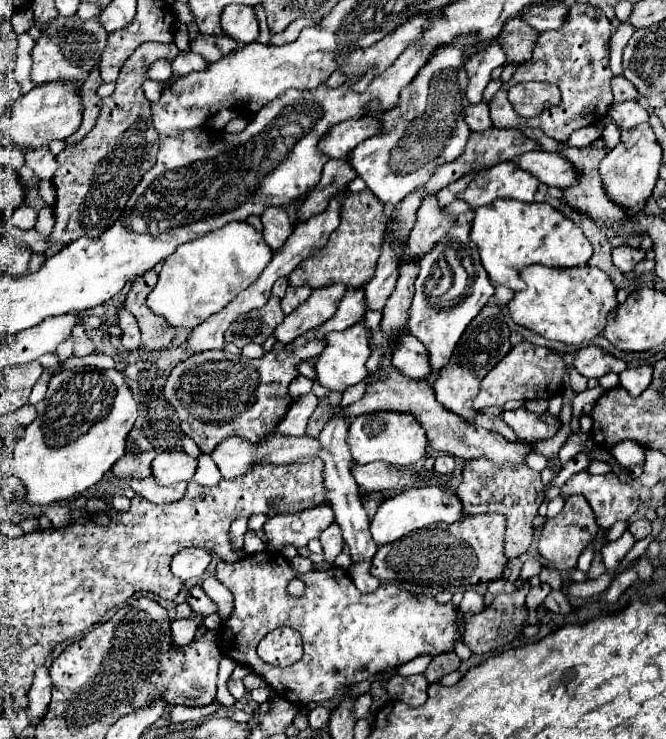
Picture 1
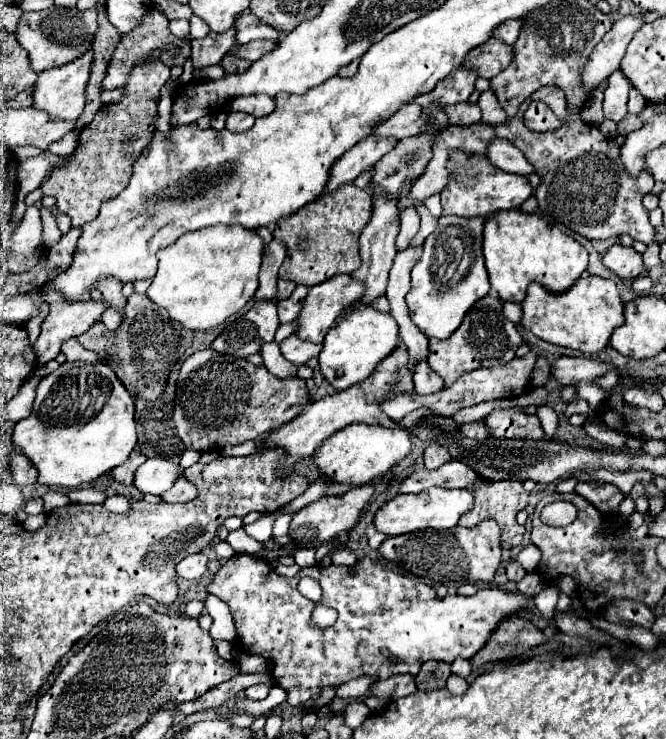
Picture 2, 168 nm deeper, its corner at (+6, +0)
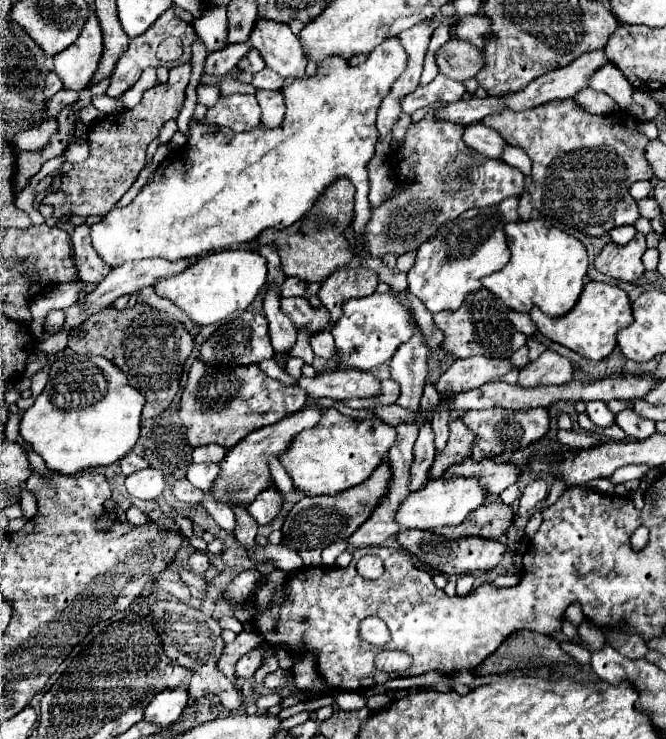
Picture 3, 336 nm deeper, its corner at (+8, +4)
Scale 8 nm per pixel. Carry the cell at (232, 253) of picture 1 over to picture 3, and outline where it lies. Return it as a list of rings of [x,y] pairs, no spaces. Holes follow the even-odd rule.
[[[222,250],[200,258],[188,270],[160,280],[154,288],[162,298],[172,300],[200,326],[214,324],[236,310],[246,310],[268,276],[266,258],[252,250]]]

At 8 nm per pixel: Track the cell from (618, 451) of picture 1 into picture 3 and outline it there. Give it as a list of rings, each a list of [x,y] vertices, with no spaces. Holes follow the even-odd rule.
[[[588,402],[586,412],[596,426],[606,428],[606,426],[614,424],[614,414],[608,410],[608,406],[604,402]]]

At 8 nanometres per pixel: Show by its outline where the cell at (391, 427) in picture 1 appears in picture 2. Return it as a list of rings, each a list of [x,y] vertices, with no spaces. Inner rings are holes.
[[[352,424],[352,426],[346,426],[344,430],[338,430],[336,434],[332,434],[332,438],[324,440],[318,446],[318,450],[314,452],[314,466],[316,466],[316,472],[326,474],[334,482],[360,486],[382,478],[386,470],[402,462],[410,452],[412,452],[410,436],[402,430]]]

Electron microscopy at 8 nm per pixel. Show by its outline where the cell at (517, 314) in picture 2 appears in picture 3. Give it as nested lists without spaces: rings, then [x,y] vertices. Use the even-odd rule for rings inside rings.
[[[510,312],[510,320],[514,322],[514,326],[518,330],[522,330],[526,336],[532,336],[536,332],[536,326],[532,322],[532,318],[528,314],[518,314],[518,312]]]

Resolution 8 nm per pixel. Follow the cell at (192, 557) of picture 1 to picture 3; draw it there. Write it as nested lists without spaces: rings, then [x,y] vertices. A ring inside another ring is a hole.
[[[194,552],[190,558],[188,558],[188,570],[192,570],[194,574],[204,574],[210,566],[210,560],[204,552]]]

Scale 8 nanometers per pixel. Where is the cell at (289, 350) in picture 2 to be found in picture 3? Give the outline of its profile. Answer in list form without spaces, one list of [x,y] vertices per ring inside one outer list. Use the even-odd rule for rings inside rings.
[[[328,330],[314,334],[310,344],[312,344],[312,350],[316,356],[326,358],[326,360],[334,360],[334,338]]]

